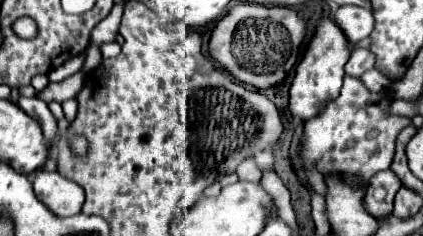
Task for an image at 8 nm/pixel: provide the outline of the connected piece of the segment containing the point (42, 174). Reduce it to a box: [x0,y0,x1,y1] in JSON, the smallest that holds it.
[33,169,85,217]

